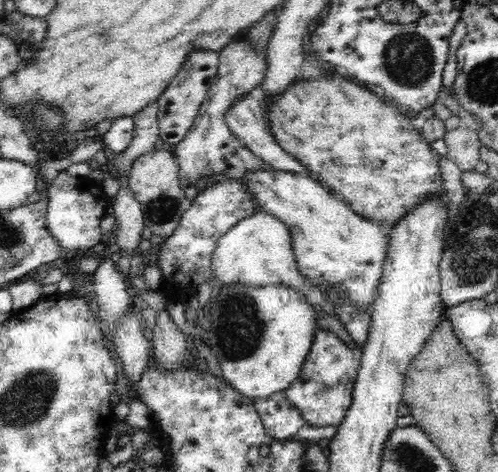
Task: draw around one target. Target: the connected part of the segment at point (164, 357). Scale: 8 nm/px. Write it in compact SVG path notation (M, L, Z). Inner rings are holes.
M165 308L157 312L156 326L153 329L151 359L158 369L170 371L180 368L186 362L187 336L174 324L172 316Z

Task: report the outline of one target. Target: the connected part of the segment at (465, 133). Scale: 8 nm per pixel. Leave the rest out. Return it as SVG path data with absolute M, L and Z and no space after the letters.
M458 127L446 132L447 158L455 162L460 170L472 171L480 162L480 139L475 130Z

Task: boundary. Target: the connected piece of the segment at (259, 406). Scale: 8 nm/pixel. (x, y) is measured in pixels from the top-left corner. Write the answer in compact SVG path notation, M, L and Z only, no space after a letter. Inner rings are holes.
M278 391L269 398L254 400L253 405L260 415L267 436L272 440L281 442L289 440L306 425L302 413L286 397L286 391Z

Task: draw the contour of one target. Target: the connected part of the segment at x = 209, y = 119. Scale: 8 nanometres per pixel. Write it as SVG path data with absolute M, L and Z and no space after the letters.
M246 36L244 40L232 41L220 50L217 74L207 89L206 99L200 105L192 126L184 138L172 148L178 159L178 180L184 190L199 178L207 178L207 182L218 179L238 179L244 173L260 167L272 167L256 156L250 149L242 148L244 143L228 125L226 116L234 108L234 104L244 99L256 87L260 86L265 72L268 70L266 51L250 48Z

